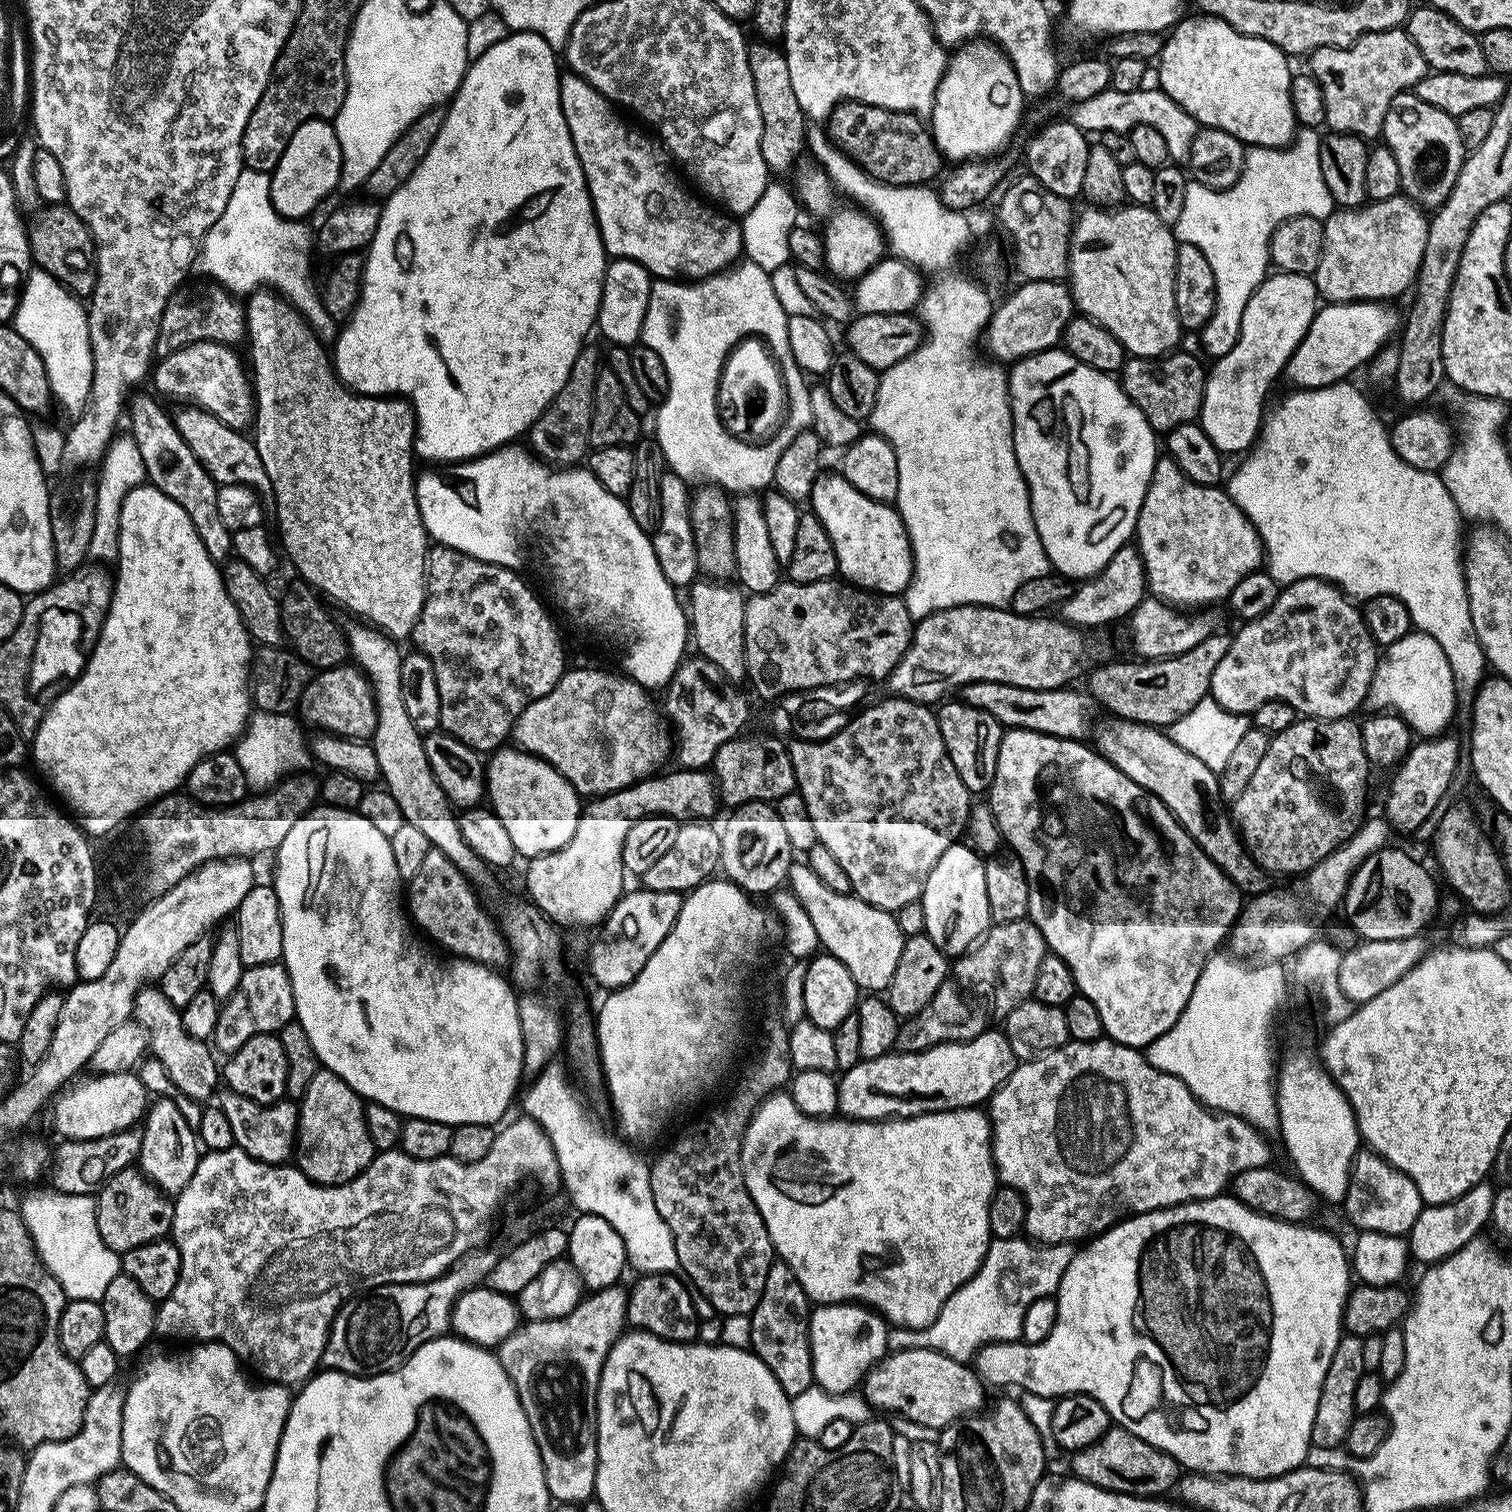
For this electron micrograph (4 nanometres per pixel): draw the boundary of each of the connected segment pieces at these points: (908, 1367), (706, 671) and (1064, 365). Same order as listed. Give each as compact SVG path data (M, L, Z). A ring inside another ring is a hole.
M911 1348L885 1355L880 1363L872 1366L862 1381L862 1395L873 1409L881 1408L884 1412L904 1416L910 1422L918 1422L922 1426L941 1430L947 1428L955 1420L961 1420L963 1416L983 1409L986 1404L984 1391L986 1391L986 1385L977 1376L975 1367L969 1366L963 1360L955 1360L929 1348Z
M703 658L695 659L685 659L666 685L662 712L666 720L668 715L672 723L674 760L676 758L677 765L680 768L704 770L711 765L716 751L727 740L741 735L743 728L740 727L748 720L748 700L732 689L735 687L721 675L714 663Z
M1060 346L1047 348L1045 352L1028 356L1025 360L1015 361L1008 372L1008 397L1012 403L1014 454L1018 458L1018 466L1022 470L1024 480L1028 484L1028 497L1032 507L1034 526L1038 530L1038 538L1042 538L1042 546L1048 555L1049 565L1059 575L1073 582L1083 582L1097 576L1106 566L1106 562L1110 562L1110 558L1114 558L1116 551L1133 539L1136 531L1136 519L1140 513L1142 502L1146 498L1148 483L1158 459L1158 451L1156 452L1157 433L1152 431L1150 422L1146 422L1142 410L1138 410L1138 406L1134 406L1134 402L1130 402L1130 398L1120 387L1119 379L1115 375L1099 372L1078 362L1078 358L1074 358Z

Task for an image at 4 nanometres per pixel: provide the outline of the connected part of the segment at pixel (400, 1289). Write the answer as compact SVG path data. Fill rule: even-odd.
M488 1250L469 1252L453 1268L449 1268L436 1280L423 1280L421 1284L383 1284L345 1300L344 1305L336 1311L332 1327L328 1329L328 1341L324 1347L320 1364L325 1369L345 1372L351 1376L376 1376L379 1372L390 1372L393 1368L400 1367L404 1361L412 1357L414 1350L418 1350L418 1346L431 1340L437 1340L439 1336L449 1331L452 1323L452 1307L460 1293L487 1281L497 1253L484 1251Z

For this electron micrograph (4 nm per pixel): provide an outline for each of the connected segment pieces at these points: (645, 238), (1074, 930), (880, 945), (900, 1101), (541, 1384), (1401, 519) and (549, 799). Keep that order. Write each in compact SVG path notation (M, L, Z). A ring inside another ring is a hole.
M561 75L560 105L568 123L570 138L574 142L574 150L584 171L604 250L609 257L626 257L638 261L659 279L681 276L688 280L716 275L731 267L741 257L741 223L735 217L717 211L713 205L694 198L670 172L672 164L666 159L661 145L656 145L650 137L627 128L612 101L607 100L597 88L590 86L590 82L586 82L581 76Z
M1009 728L1001 735L998 750L998 766L994 782L990 789L990 807L1000 827L1000 835L1013 848L1015 859L1019 860L1028 874L1030 886L1030 906L1027 919L1042 934L1047 951L1062 958L1074 974L1076 991L1090 998L1098 1009L1098 1018L1102 1018L1104 1036L1115 1044L1125 1044L1137 1050L1147 1049L1166 1030L1178 1022L1194 986L1202 974L1208 957L1217 951L1220 943L1229 939L1232 926L1240 916L1242 893L1232 884L1226 875L1202 848L1195 844L1194 838L1182 830L1178 818L1170 814L1168 807L1156 796L1149 796L1142 786L1130 782L1105 756L1101 756L1095 747L1079 740L1063 740L1057 736L1047 736L1041 732L1031 732L1021 728Z
M794 862L788 871L787 887L810 916L820 939L819 947L827 955L838 958L854 978L857 989L880 994L887 989L906 937L898 926L895 915L881 908L870 906L854 894L843 896L826 886L810 870L807 862ZM868 988L868 989L864 989Z
M985 1030L973 1040L961 1040L959 1044L939 1044L925 1052L893 1050L882 1058L859 1060L849 1072L839 1077L836 1085L839 1115L849 1120L890 1120L905 1116L925 1116L928 1112L948 1112L952 1108L983 1105L1008 1081L1018 1063L1003 1031L992 1031Z
M620 1286L601 1288L593 1291L591 1294L585 1295L583 1299L581 1299L580 1305L574 1310L570 1310L570 1314L566 1314L562 1318L554 1318L553 1320L530 1320L521 1323L520 1327L514 1330L514 1334L510 1334L510 1338L506 1338L500 1343L498 1349L500 1364L506 1370L510 1382L522 1402L522 1410L526 1410L526 1418L530 1422L530 1430L534 1434L534 1442L538 1446L540 1457L542 1458L548 1495L553 1501L561 1504L580 1506L583 1505L585 1500L593 1499L596 1491L596 1463L598 1462L598 1442L596 1441L596 1395L598 1394L598 1382L602 1374L602 1366L606 1362L606 1354L610 1354L614 1342L625 1331L627 1318L627 1291L625 1291L623 1287L620 1289Z
M1352 382L1327 384L1321 388L1307 390L1292 390L1292 393L1267 413L1266 419L1259 431L1259 437L1254 447L1243 457L1245 459L1236 468L1232 477L1226 480L1226 491L1230 499L1244 511L1246 518L1255 526L1256 533L1264 544L1266 570L1275 578L1276 583L1287 586L1313 576L1319 580L1328 580L1331 584L1343 590L1344 595L1356 602L1363 602L1375 596L1397 596L1408 607L1413 629L1425 632L1434 638L1446 650L1446 662L1450 662L1450 674L1454 674L1454 686L1461 697L1468 698L1486 679L1486 661L1482 642L1478 642L1478 634L1474 634L1474 622L1470 618L1468 605L1468 584L1464 581L1464 558L1462 555L1462 532L1460 524L1462 517L1454 506L1454 498L1450 498L1450 490L1440 481L1439 475L1426 470L1414 470L1398 454L1392 445L1389 429L1384 428L1378 413L1372 409L1372 404L1352 385Z
M501 746L491 753L486 764L486 800L498 818L502 818L502 826L506 826L510 838L514 841L517 853L521 857L545 856L554 850L562 850L570 838L574 838L574 830L578 830L578 822L582 815L582 797L554 768L542 759L517 746Z

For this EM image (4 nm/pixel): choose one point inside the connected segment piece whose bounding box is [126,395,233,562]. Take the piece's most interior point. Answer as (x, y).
(169, 464)

